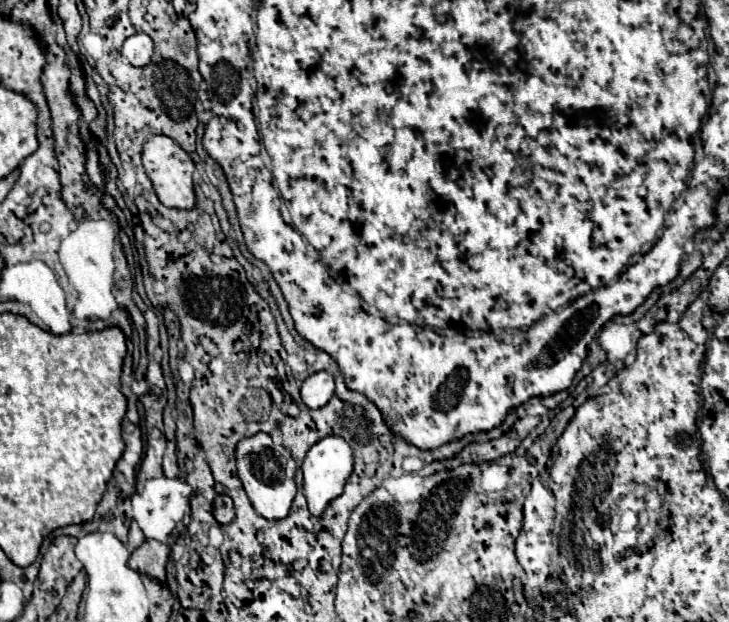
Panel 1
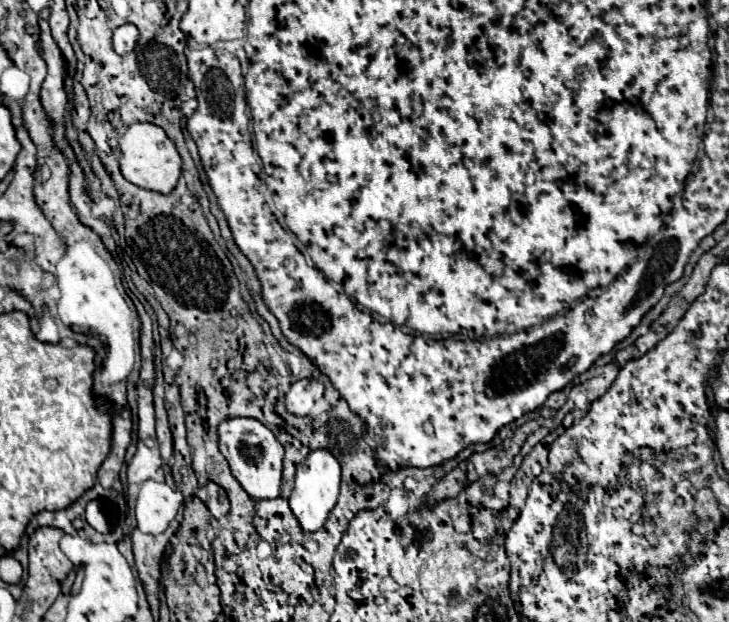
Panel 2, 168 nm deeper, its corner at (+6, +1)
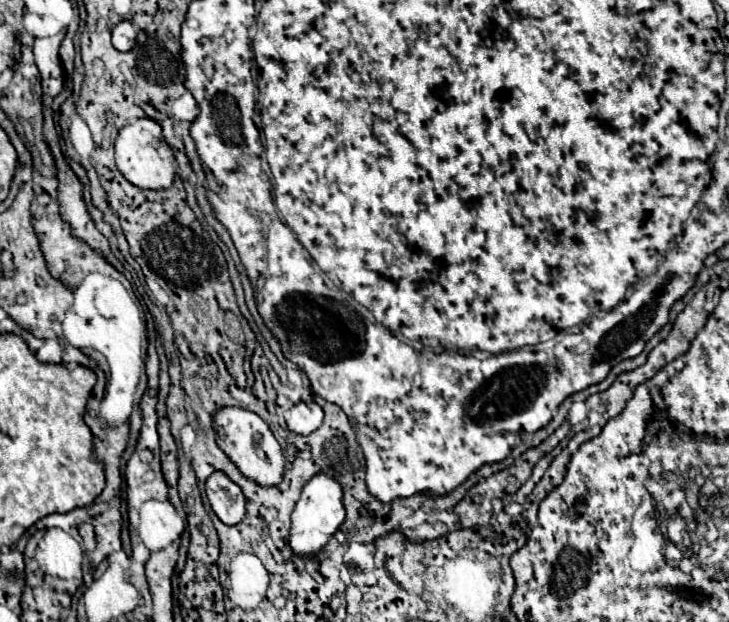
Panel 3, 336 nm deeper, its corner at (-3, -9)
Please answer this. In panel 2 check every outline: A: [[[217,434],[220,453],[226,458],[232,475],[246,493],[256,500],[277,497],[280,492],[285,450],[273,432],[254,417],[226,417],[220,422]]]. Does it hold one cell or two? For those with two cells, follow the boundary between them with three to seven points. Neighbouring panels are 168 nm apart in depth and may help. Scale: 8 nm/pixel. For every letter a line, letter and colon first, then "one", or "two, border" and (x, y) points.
A: one

